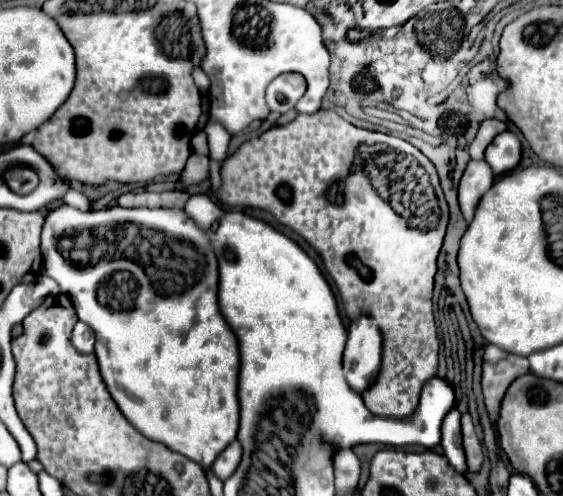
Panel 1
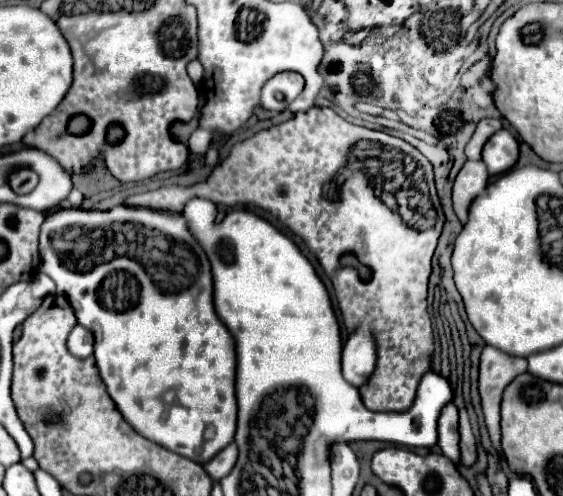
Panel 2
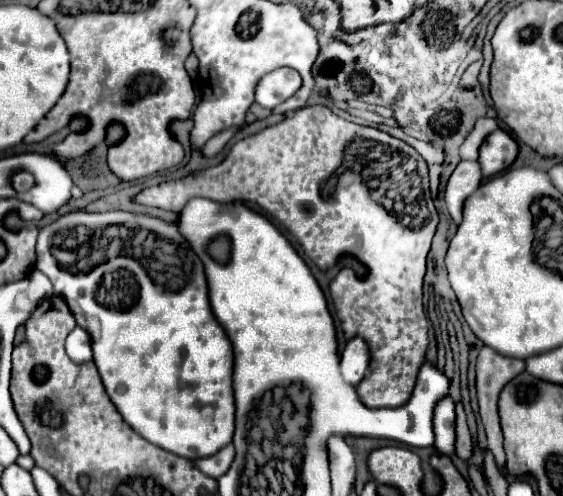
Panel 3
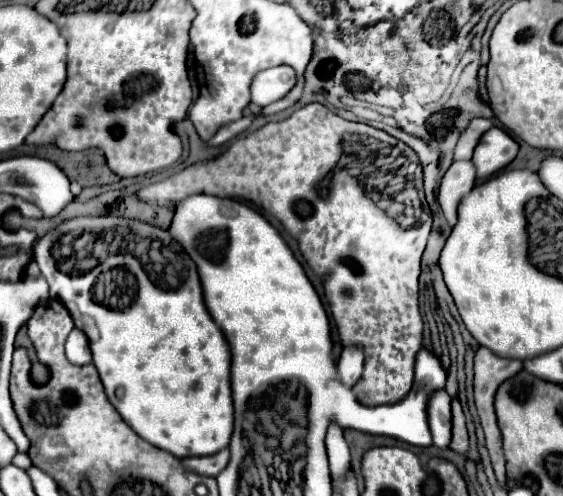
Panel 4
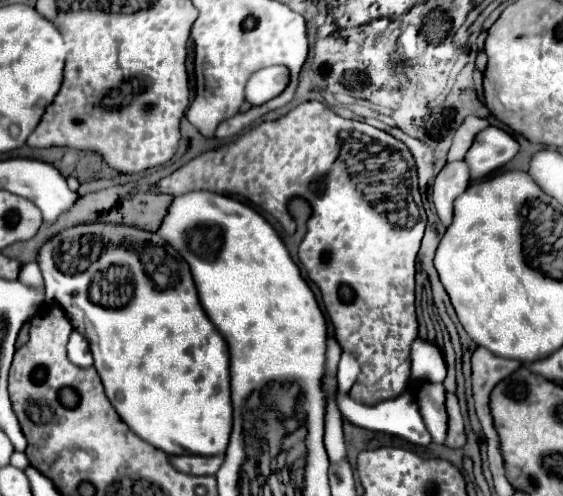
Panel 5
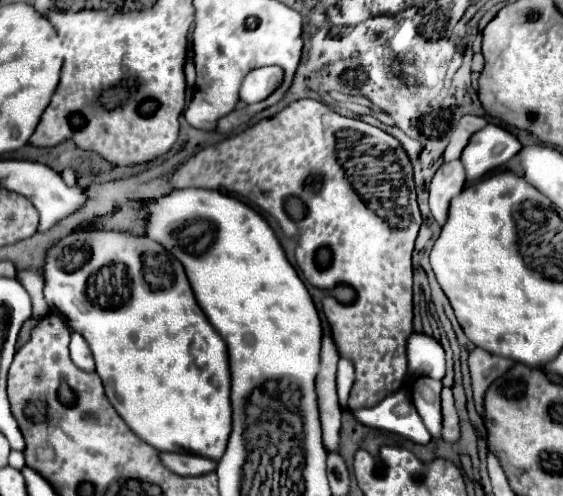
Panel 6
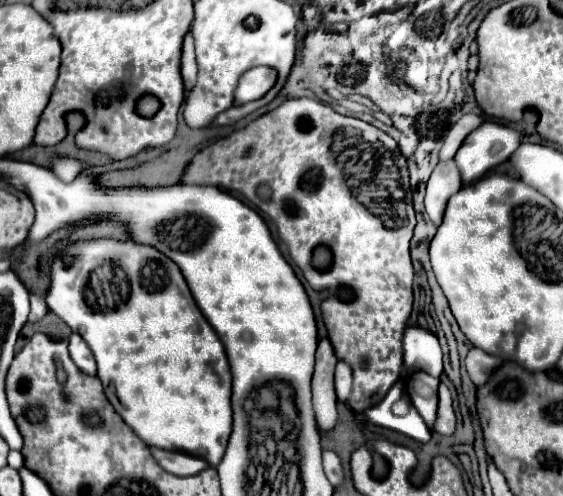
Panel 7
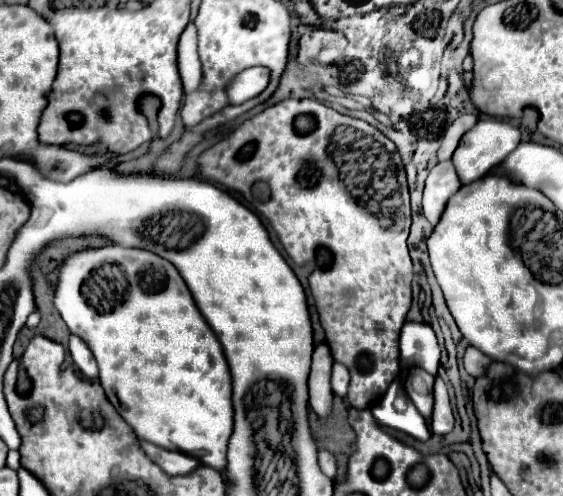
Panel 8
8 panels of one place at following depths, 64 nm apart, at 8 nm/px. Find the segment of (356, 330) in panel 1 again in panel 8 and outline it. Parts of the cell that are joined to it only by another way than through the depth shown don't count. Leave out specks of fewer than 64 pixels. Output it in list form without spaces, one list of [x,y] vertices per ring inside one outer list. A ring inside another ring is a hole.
[[[334,362],[334,366],[332,366],[332,378],[330,378],[330,384],[332,384],[334,394],[338,394],[338,396],[346,396],[348,382],[350,382],[348,368],[344,368],[344,364]]]

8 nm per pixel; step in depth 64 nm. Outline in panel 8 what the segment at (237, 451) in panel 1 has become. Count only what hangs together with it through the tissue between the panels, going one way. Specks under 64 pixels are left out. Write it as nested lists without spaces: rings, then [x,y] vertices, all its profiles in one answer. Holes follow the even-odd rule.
[[[140,440],[140,448],[146,452],[146,456],[156,462],[166,474],[170,476],[176,476],[176,474],[188,474],[192,472],[196,466],[200,466],[200,462],[192,456],[186,456],[182,452],[170,452],[166,448],[160,448],[160,446],[154,446],[146,440]]]

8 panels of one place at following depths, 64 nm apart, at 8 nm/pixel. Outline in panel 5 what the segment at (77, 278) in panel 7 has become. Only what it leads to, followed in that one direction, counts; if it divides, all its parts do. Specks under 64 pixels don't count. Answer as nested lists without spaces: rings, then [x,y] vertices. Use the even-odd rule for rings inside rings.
[[[82,224],[50,238],[40,250],[38,266],[46,284],[46,304],[60,306],[74,330],[88,338],[106,396],[130,430],[166,454],[224,454],[232,432],[228,344],[202,310],[182,256],[158,234],[134,226]],[[70,266],[88,268],[70,276]]]

